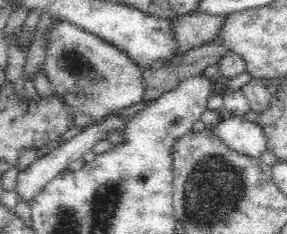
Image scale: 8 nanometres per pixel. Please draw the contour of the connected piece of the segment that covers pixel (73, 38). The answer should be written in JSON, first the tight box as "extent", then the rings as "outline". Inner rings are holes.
{"extent":[42,23,143,126],"outline":[[[53,23],[52,26],[42,71],[50,78],[54,94],[69,106],[76,126],[85,126],[92,121],[103,119],[111,112],[127,108],[143,98],[143,69],[125,53],[71,23]]]}

